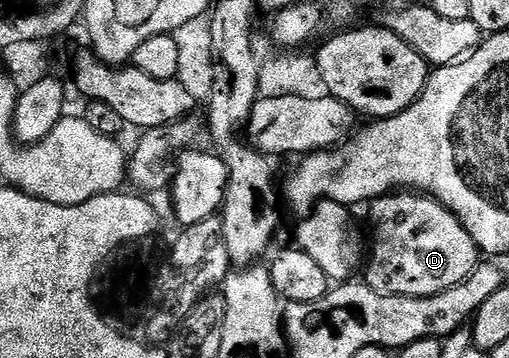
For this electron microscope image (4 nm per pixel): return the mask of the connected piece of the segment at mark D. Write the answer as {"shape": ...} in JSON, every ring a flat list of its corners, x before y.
{"shape":[[397,190,371,201,371,208,372,257,369,260,367,257,368,273,362,276,362,280,375,292,435,294,442,290,450,290,450,286,455,284,461,284,476,269,478,249,474,238,470,238,460,219,451,210,432,196,415,190]]}

